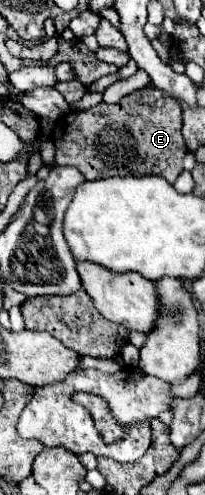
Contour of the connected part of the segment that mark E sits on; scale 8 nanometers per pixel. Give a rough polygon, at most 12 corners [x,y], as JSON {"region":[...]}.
{"region":[[156,88],[56,122],[56,164],[86,180],[156,174],[188,152]]}

